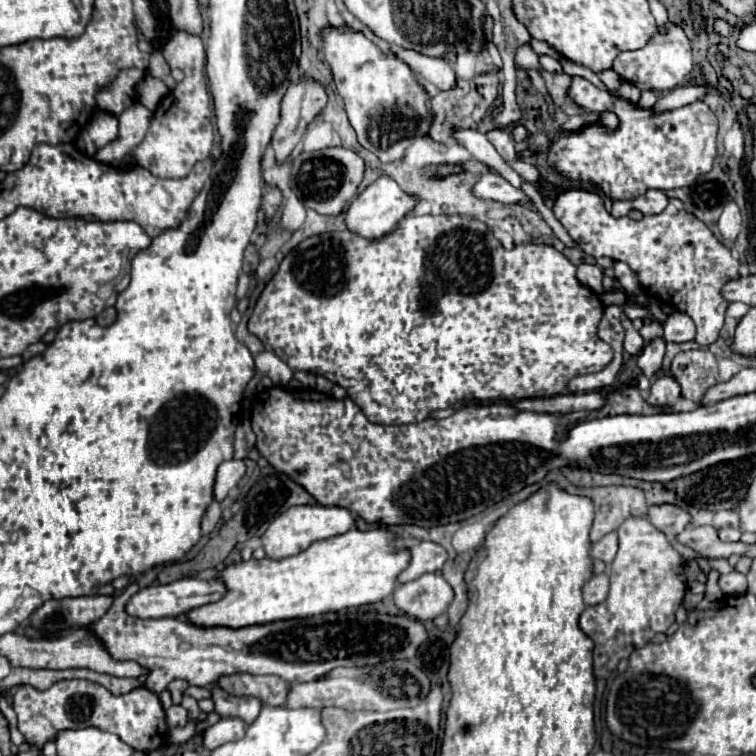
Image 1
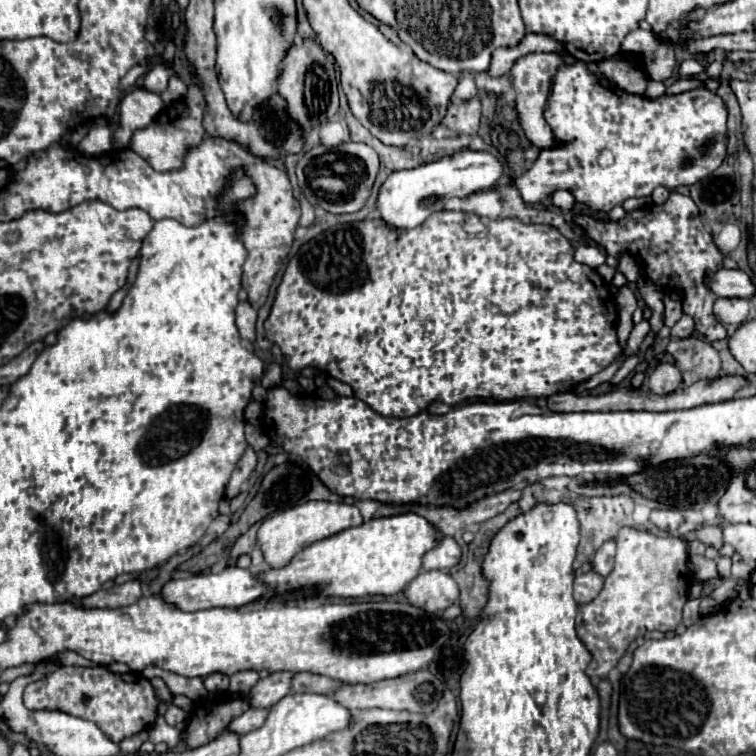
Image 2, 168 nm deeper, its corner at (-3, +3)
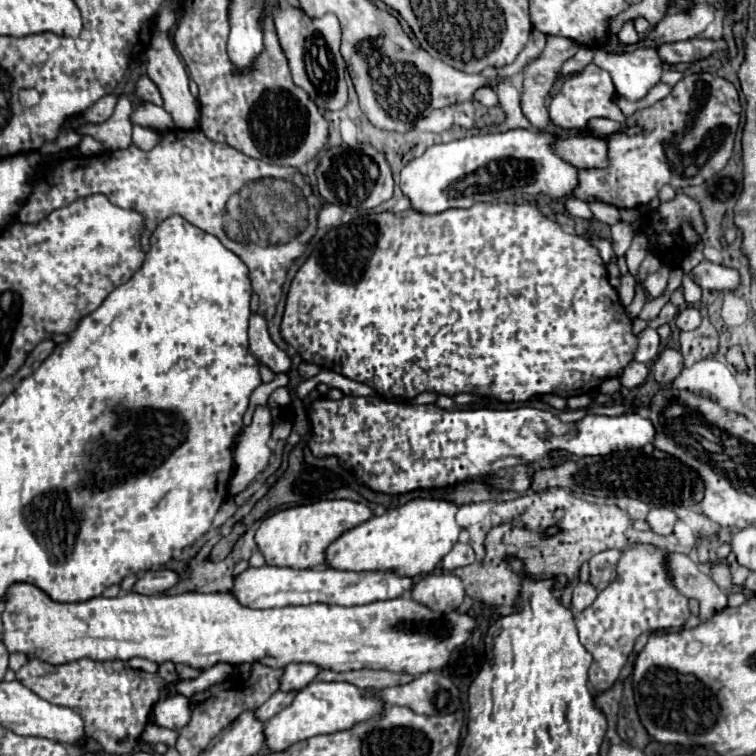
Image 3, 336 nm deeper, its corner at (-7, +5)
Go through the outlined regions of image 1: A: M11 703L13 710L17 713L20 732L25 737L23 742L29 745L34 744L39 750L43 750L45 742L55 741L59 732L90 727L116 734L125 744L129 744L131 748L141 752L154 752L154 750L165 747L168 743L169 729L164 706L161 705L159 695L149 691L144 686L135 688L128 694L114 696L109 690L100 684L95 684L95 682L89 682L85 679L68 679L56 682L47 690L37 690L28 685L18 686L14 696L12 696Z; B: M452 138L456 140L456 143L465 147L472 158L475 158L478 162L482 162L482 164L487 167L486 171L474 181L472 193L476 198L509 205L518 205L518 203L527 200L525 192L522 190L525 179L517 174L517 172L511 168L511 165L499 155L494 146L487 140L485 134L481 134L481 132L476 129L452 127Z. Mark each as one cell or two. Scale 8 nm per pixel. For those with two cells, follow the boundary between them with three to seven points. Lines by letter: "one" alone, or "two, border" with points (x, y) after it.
A: one
B: two, border (487, 168), (502, 175), (512, 185), (521, 189)

